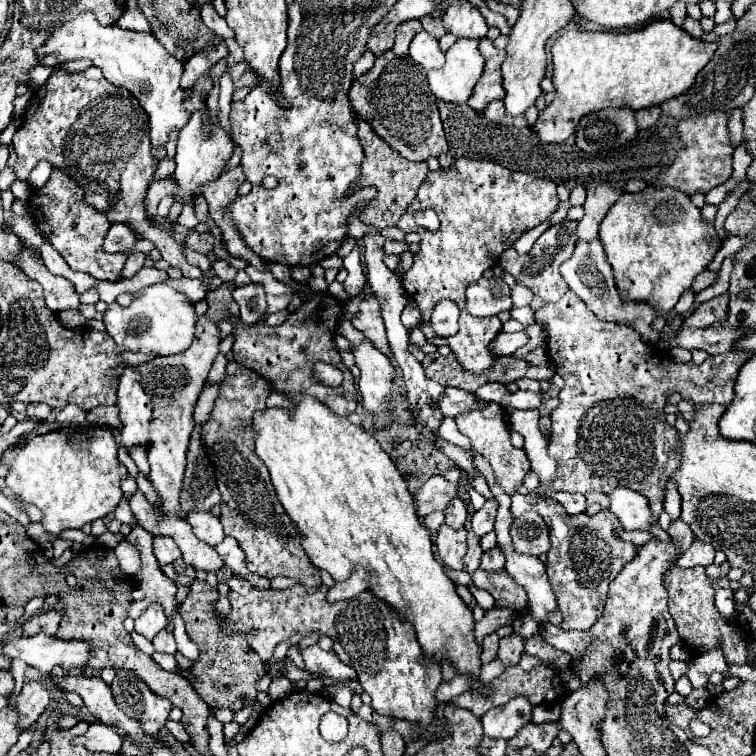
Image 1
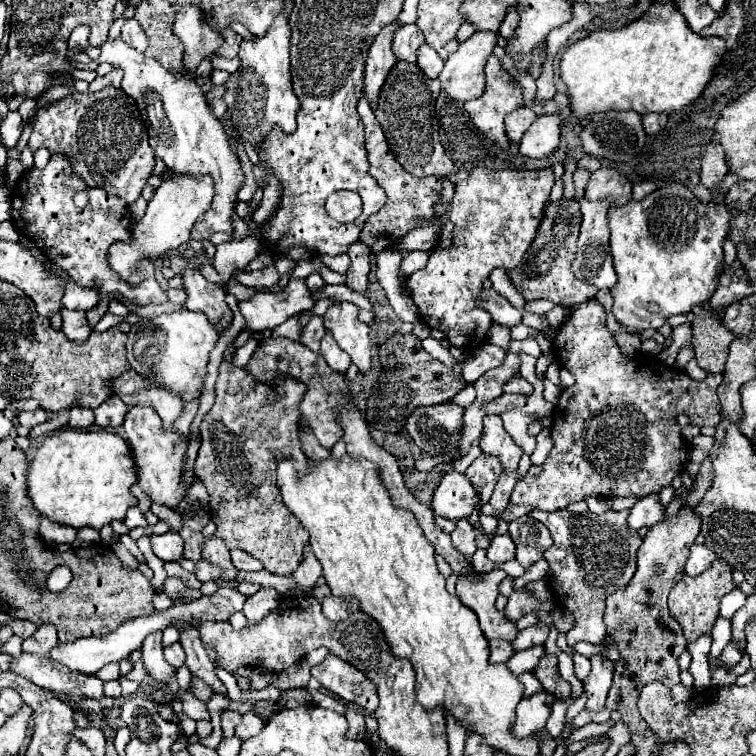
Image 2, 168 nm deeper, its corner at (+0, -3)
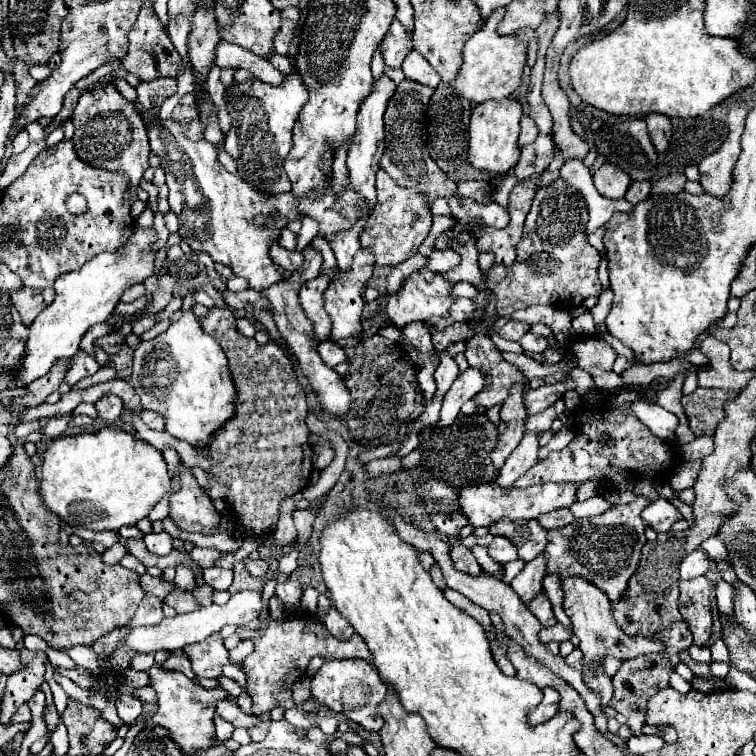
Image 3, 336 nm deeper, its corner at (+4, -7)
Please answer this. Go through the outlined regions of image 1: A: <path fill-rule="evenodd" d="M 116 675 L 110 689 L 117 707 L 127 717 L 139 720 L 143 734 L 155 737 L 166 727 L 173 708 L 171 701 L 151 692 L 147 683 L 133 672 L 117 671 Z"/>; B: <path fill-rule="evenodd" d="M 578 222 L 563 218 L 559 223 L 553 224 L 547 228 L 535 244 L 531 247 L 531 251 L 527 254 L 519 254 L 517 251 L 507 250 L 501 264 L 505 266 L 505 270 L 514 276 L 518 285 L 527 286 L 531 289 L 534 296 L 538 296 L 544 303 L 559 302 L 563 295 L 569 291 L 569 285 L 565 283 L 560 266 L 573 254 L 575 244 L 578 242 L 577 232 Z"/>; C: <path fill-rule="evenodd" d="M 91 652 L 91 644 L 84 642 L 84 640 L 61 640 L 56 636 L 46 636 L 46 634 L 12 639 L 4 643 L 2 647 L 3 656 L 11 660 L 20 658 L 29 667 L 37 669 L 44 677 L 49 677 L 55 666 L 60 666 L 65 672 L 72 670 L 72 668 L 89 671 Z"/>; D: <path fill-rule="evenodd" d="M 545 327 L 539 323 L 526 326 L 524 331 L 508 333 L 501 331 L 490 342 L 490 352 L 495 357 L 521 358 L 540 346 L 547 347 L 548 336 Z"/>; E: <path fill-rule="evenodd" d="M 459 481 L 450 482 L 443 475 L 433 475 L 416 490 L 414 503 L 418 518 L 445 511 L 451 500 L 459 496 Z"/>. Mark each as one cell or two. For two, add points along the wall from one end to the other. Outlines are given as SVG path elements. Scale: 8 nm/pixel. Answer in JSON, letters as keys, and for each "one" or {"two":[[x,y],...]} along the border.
{"A":"one","B":"one","C":"one","D":{"two":[[524,330],[527,335],[527,341],[512,356]]},"E":"one"}

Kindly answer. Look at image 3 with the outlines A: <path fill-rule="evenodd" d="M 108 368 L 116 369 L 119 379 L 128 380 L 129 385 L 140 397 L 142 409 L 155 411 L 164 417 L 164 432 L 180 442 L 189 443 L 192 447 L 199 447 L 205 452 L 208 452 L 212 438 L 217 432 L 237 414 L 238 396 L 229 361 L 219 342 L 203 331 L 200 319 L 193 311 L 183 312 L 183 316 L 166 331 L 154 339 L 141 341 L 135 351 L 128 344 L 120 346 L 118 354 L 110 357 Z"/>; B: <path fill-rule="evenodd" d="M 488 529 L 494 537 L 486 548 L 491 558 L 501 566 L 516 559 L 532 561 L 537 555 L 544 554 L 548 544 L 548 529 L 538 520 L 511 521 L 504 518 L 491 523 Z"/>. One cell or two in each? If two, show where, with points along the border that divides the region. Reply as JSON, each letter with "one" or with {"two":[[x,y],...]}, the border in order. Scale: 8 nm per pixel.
{"A":{"two":[[134,351],[132,366],[128,380]]},"B":{"two":[[494,536],[505,536],[516,547],[518,558]]}}

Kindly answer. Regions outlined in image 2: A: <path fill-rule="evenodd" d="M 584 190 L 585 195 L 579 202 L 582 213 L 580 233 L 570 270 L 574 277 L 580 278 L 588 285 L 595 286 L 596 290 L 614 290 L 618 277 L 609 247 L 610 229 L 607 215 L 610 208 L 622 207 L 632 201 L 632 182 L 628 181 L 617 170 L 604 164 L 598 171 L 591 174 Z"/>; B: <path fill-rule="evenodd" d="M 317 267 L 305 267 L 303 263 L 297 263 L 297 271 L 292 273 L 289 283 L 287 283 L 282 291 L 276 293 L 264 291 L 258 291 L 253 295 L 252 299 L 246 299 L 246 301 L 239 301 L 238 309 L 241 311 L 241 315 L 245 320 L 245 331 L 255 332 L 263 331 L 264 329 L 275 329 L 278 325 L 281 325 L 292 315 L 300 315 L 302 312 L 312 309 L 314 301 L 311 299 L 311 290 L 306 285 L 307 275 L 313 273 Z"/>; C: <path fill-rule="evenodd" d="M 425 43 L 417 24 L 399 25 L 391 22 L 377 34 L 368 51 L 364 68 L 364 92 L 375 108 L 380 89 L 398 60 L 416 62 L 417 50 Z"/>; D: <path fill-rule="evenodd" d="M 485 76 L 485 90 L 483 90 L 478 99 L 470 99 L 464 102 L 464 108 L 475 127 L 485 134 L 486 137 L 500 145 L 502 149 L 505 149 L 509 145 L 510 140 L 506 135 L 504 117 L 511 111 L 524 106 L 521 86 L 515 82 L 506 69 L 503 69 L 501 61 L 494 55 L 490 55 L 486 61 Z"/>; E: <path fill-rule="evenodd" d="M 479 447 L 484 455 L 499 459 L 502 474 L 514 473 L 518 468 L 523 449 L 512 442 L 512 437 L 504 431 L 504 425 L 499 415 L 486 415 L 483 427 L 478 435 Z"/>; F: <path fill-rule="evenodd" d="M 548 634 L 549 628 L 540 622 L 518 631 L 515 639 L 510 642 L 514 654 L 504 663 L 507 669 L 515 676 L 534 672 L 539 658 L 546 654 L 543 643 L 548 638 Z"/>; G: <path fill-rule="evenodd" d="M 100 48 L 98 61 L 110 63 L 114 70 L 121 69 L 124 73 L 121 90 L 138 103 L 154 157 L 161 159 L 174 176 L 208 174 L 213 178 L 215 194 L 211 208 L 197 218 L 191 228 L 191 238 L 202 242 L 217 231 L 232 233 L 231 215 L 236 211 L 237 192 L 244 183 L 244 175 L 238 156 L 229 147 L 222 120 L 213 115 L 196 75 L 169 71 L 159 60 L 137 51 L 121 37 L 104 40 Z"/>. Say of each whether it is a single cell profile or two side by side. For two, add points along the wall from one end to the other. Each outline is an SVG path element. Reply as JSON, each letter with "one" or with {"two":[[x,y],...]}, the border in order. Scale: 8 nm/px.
{"A":{"two":[[583,197],[592,201],[606,201],[610,207]]},"B":"one","C":{"two":[[400,25],[392,35],[391,41],[392,52],[398,59]]},"D":"one","E":"one","F":{"two":[[542,646],[538,644],[514,652]]},"G":"one"}

